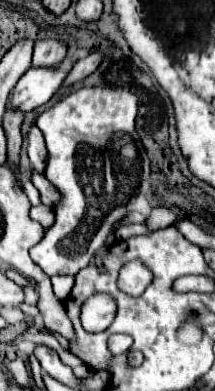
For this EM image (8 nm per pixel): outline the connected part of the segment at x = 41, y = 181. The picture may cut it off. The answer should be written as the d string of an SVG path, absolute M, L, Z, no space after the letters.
M33 172L33 178L31 178L31 180L33 180L35 188L41 192L41 202L43 202L43 204L47 204L47 206L55 206L55 204L61 200L59 190L57 190L45 176Z

